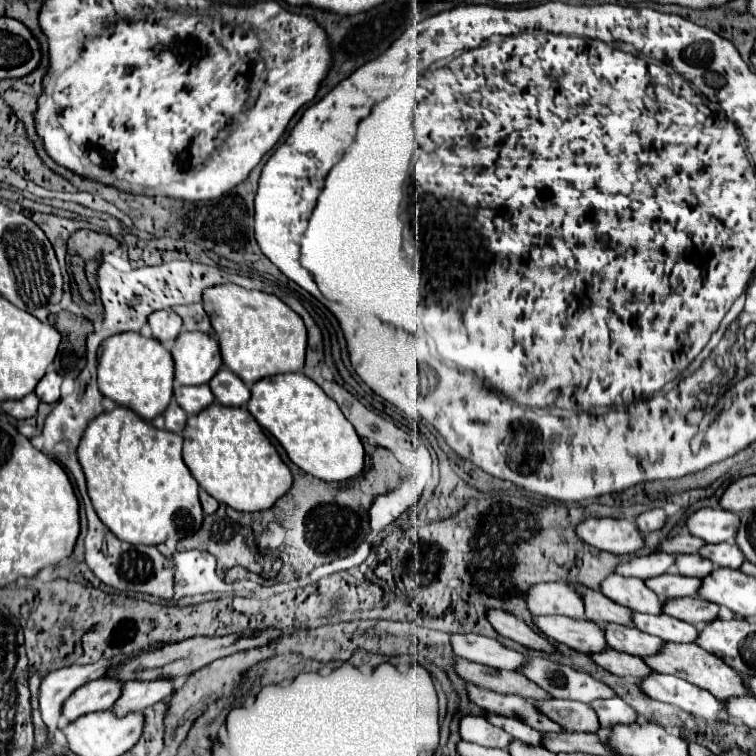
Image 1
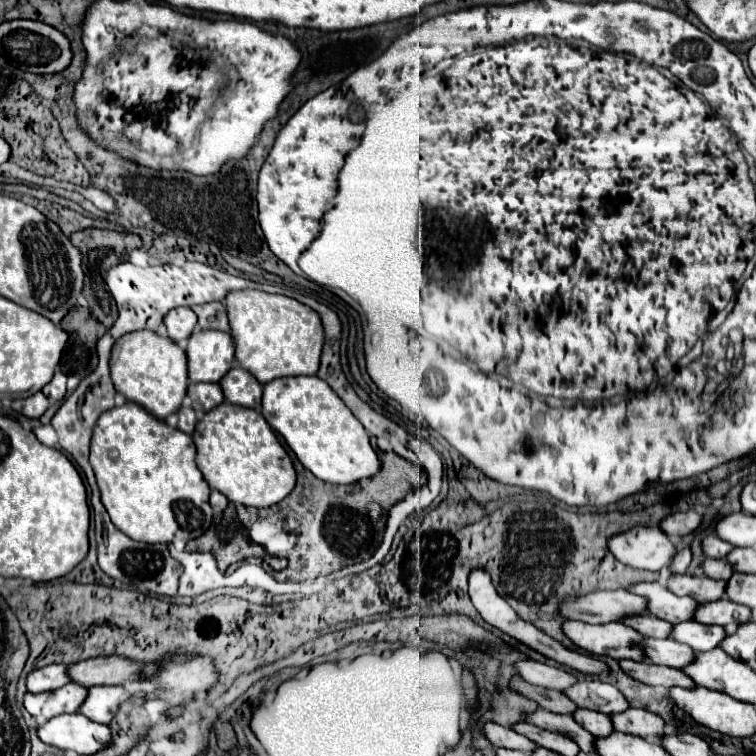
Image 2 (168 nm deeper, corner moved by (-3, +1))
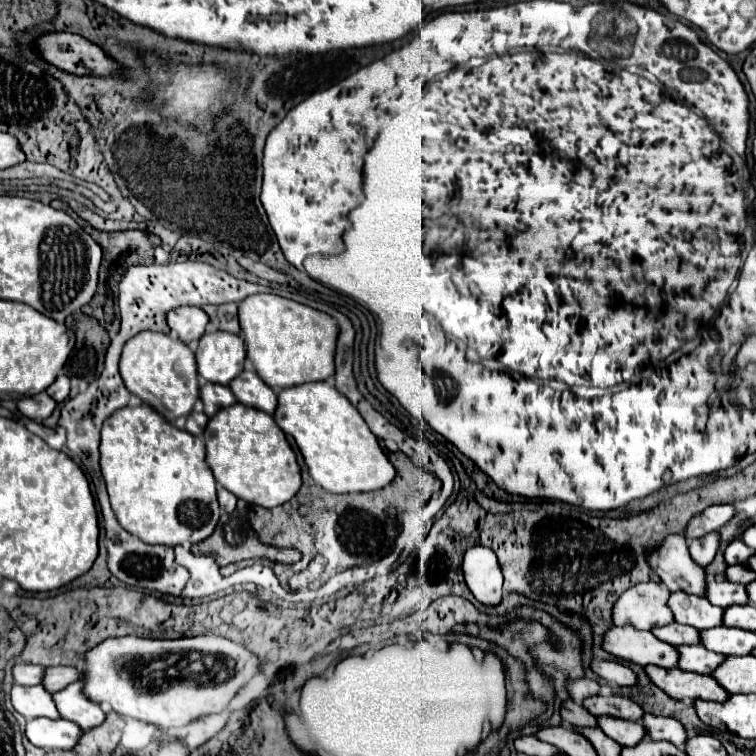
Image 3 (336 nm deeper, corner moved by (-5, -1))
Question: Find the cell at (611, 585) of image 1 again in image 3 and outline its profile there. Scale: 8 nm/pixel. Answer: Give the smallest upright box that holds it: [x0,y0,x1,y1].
[669,592,725,630]

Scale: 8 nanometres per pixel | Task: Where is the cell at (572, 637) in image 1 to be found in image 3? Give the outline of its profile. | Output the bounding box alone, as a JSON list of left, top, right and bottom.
[603,626,679,668]

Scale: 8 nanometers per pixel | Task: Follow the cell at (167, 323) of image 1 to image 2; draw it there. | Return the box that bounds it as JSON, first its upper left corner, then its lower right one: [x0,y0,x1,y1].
[163,308,197,342]

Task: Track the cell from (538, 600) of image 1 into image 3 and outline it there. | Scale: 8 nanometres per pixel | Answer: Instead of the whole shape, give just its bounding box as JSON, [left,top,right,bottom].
[613,582,675,630]

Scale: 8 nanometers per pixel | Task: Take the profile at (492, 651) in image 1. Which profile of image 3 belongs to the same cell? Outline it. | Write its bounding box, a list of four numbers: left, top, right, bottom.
[567,678,599,704]

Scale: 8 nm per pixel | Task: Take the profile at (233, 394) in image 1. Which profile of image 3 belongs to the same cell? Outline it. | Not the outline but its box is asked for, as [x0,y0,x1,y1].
[231,370,277,414]

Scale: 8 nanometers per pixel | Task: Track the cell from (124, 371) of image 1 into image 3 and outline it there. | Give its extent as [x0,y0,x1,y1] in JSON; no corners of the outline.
[119,332,199,422]

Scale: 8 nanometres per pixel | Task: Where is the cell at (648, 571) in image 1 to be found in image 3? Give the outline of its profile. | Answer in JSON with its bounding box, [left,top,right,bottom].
[689,532,721,566]

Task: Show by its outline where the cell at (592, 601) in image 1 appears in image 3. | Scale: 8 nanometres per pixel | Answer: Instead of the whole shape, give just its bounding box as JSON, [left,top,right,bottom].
[651,624,701,646]

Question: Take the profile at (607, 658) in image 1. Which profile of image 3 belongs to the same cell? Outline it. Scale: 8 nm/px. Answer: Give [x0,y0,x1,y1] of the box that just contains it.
[645,666,729,702]

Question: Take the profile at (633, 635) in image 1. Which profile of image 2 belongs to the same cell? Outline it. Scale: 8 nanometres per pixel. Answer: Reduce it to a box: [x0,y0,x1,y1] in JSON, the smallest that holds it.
[641,638,693,668]

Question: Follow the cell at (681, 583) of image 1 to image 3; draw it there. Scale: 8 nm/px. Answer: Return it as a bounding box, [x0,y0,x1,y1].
[707,582,749,608]

